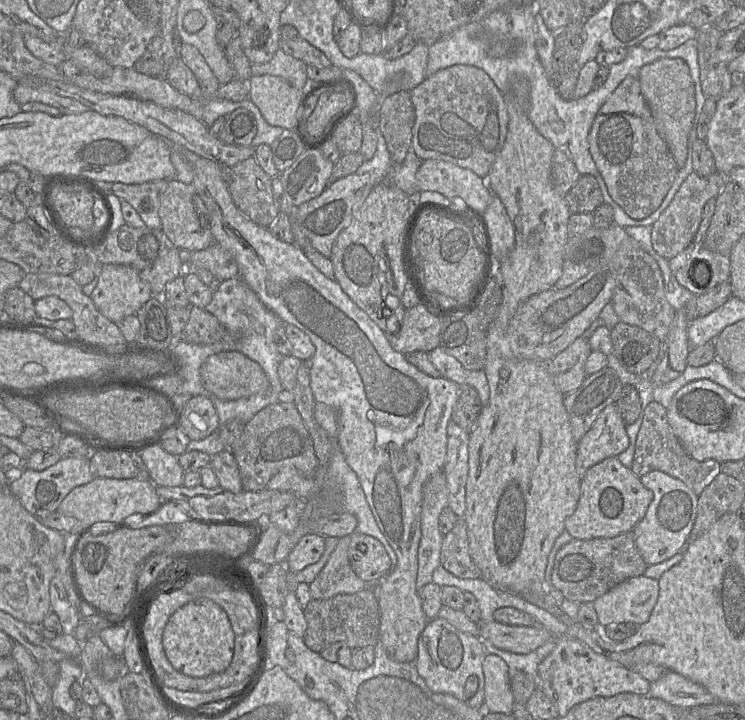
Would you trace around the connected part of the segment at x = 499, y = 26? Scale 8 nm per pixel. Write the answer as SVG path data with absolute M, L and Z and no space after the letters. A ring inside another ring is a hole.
M534 4L513 5L498 9L486 17L457 28L429 45L426 76L430 76L441 69L453 65L474 66L485 71L502 93L509 90L510 76L523 76L527 80L530 89L530 104L528 110L530 121L537 131L546 138L555 149L566 153L581 175L592 175L596 178L602 192L604 203L609 205L613 210L614 223L624 228L632 226L652 226L671 203L684 180L694 171L690 148L686 164L678 170L676 178L660 207L648 217L635 220L629 217L611 198L605 181L590 154L588 134L600 107L618 85L626 77L638 78L639 71L644 65L661 58L681 58L689 66L690 74L695 85L696 126L707 98L702 91L700 82L700 67L698 64L696 40L689 40L679 47L668 51L658 48L647 50L640 45L627 47L626 58L609 67L609 76L601 87L593 88L593 90L584 97L564 100L557 93L552 79L547 75L538 58L536 39L536 7Z

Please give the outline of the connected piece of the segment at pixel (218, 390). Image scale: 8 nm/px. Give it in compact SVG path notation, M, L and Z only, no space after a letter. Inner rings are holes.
M238 351L209 356L200 368L203 387L222 400L263 394L270 387L259 364Z

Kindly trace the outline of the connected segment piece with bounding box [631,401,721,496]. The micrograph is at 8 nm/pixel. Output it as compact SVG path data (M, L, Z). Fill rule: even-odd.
M656 401L642 410L643 420L635 444L631 470L640 478L650 471L659 470L684 482L698 496L721 472L720 463L713 459L697 461L682 447L668 422L667 410Z

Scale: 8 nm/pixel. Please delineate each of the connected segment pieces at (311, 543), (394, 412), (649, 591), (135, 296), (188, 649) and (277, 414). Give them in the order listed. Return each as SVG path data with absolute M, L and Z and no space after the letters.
M309 533L303 536L285 561L287 569L297 573L316 563L325 550L325 539L324 536L317 533Z
M170 144L170 147L171 152L179 152L185 161L190 165L193 172L192 186L208 210L209 223L212 235L214 237L214 243L221 245L235 258L238 264L238 274L240 279L242 279L246 285L248 285L248 287L250 287L256 293L264 306L275 313L285 324L292 324L303 331L315 346L314 356L309 361L302 361L308 362L310 387L313 396L316 402L324 403L337 411L338 447L342 451L348 465L356 473L376 523L397 557L397 564L382 580L377 582L373 588L379 606L379 640L388 656L394 661L401 663L415 663L418 657L419 637L429 621L423 612L422 601L419 596L419 591L416 587L418 572L418 547L421 539L422 493L423 487L427 480L437 472L443 471L447 448L447 425L451 421L451 414L458 399L458 390L460 385L446 378L430 377L408 362L405 355L395 351L391 347L390 342L387 339L387 334L391 333L384 333L377 326L377 324L348 297L336 280L328 279L324 274L322 274L309 261L302 248L296 244L287 244L276 239L268 228L257 225L248 217L246 217L233 202L228 187L226 169L223 166L214 161L203 158L180 145Z
M644 575L631 577L598 597L593 606L599 623L646 623L659 596L658 580Z
M101 265L97 279L97 285L90 298L98 310L114 323L120 322L127 316L136 315L137 311L153 297L148 284L140 278L139 271L127 265Z
M197 599L176 610L162 635L166 658L178 672L190 677L206 677L225 671L233 658L235 634L225 611L210 599Z
M279 402L260 410L241 431L231 445L237 462L243 491L266 489L269 480L285 467L293 467L303 476L314 475L319 466L312 437L293 402Z

